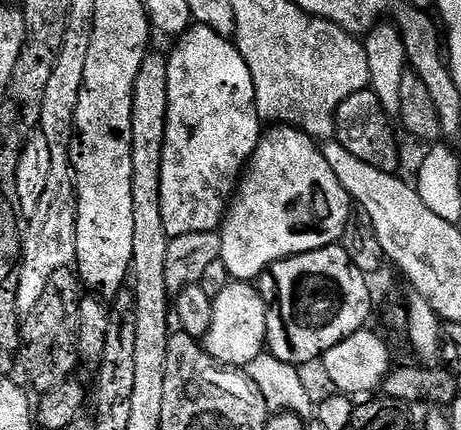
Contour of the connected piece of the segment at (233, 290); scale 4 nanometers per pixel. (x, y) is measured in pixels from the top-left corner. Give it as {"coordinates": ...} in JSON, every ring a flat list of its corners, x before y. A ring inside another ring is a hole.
{"coordinates":[[232,282,213,297,213,322,205,337,207,353,224,366,246,366,267,348,268,301,251,282]]}

